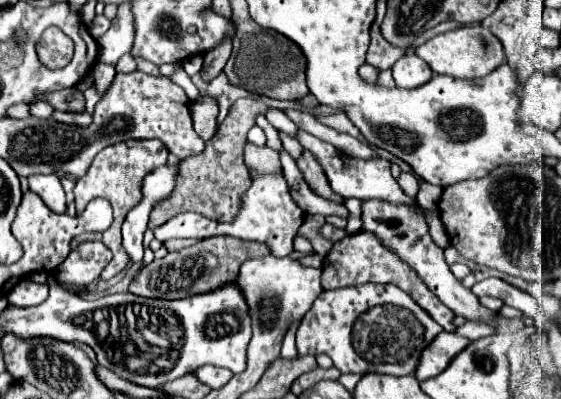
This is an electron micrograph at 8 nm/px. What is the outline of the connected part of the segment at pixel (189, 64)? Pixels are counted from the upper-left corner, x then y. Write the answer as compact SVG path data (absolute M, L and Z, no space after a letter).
M192 55L189 58L185 59L182 63L185 72L190 76L194 76L199 73L203 67L203 56Z

